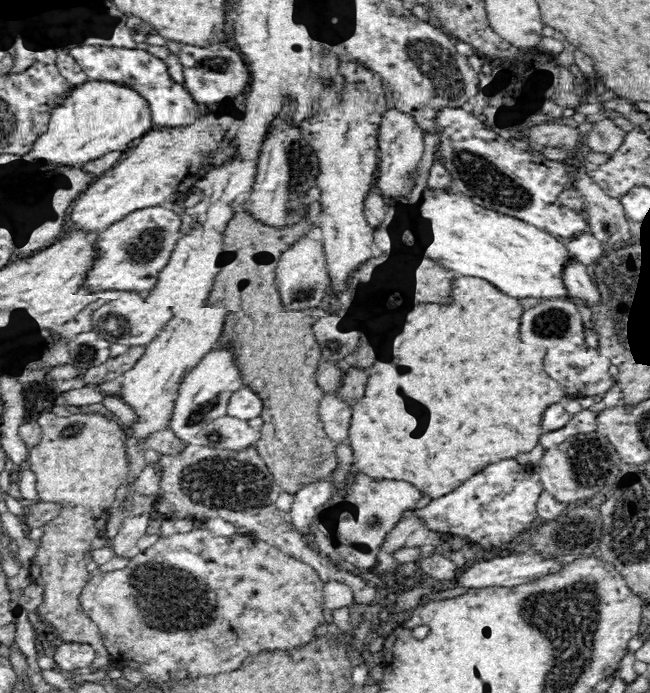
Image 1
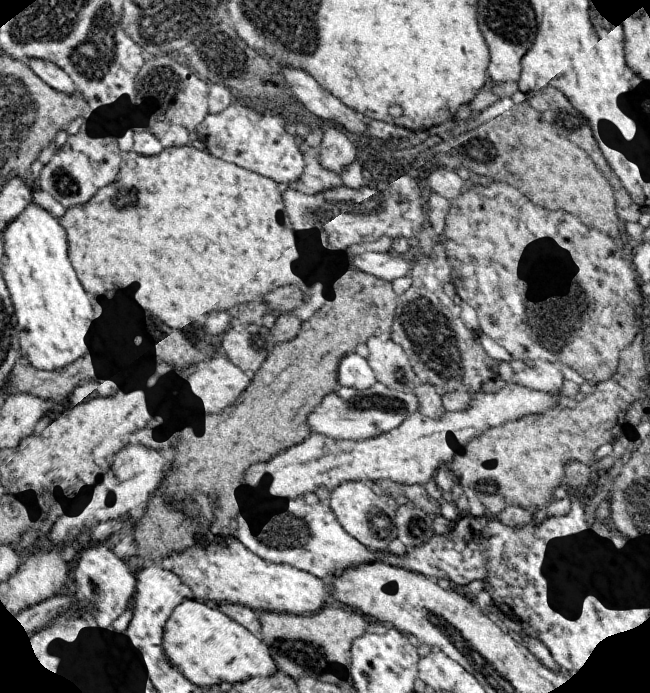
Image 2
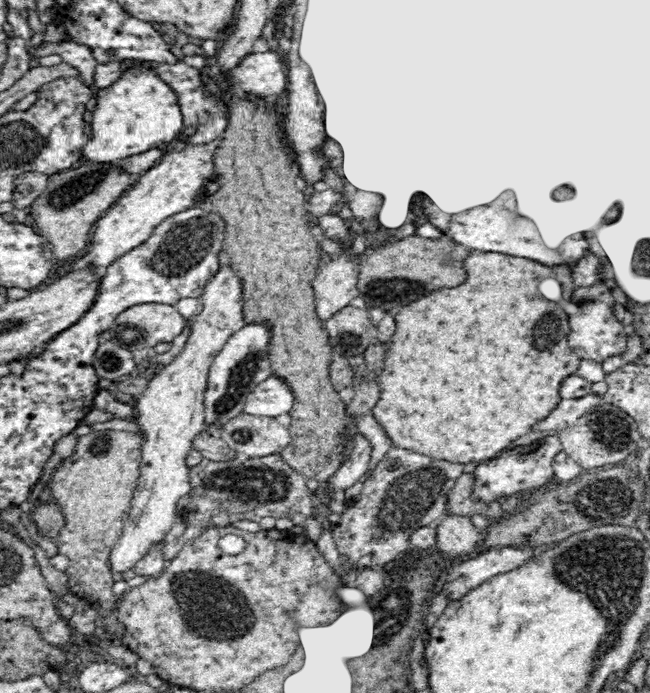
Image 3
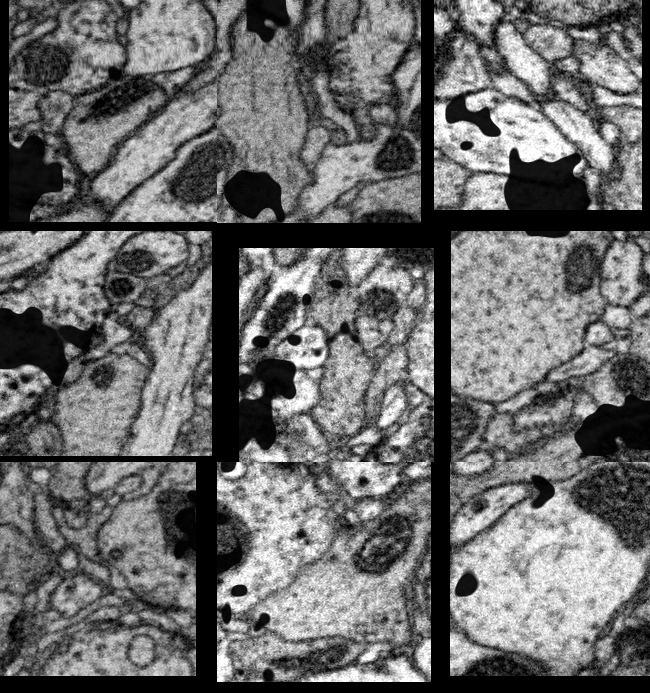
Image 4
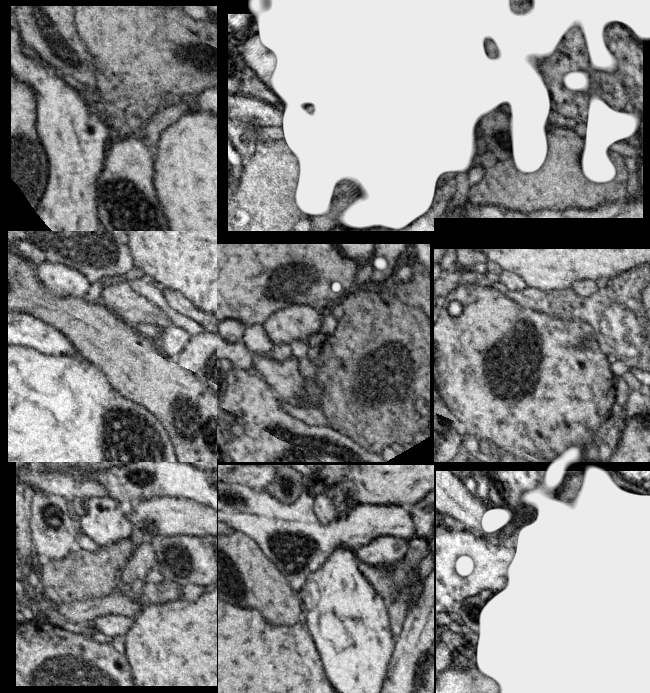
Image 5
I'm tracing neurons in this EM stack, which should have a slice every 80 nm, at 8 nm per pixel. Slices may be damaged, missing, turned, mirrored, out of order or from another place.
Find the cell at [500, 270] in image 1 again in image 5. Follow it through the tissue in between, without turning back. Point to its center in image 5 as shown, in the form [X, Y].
[348, 620]

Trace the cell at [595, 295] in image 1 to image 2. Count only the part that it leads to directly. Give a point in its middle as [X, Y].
[10, 199]

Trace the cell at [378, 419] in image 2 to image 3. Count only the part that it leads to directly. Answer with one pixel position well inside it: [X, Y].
[236, 372]

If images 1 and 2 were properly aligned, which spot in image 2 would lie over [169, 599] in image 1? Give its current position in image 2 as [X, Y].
[555, 309]

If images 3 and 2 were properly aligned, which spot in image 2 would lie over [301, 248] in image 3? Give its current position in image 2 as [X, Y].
[212, 433]

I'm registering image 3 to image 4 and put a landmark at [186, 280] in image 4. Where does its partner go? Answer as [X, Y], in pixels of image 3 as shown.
[179, 353]

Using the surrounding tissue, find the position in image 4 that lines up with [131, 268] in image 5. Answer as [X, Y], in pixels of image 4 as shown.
[495, 400]

